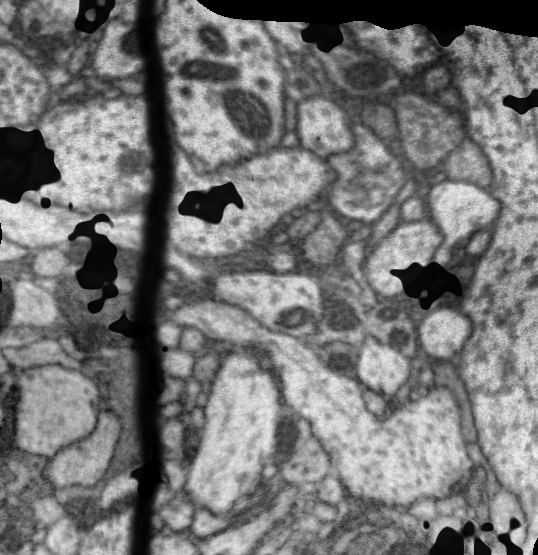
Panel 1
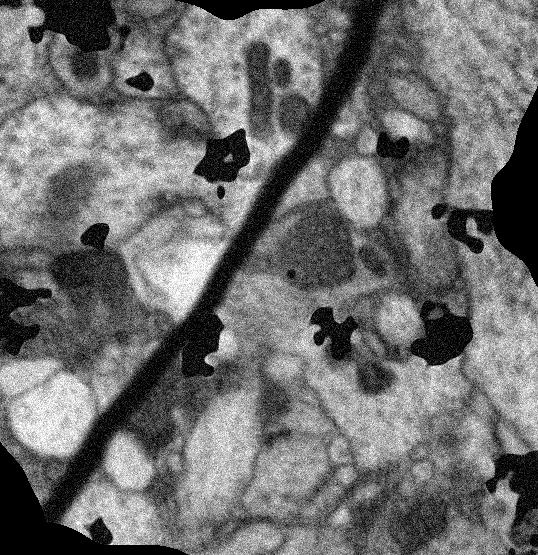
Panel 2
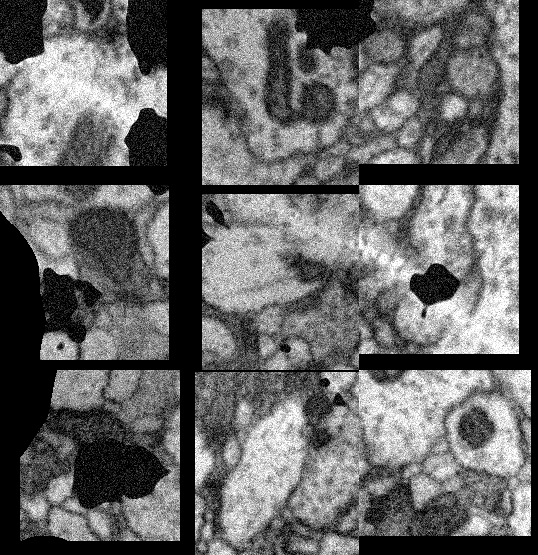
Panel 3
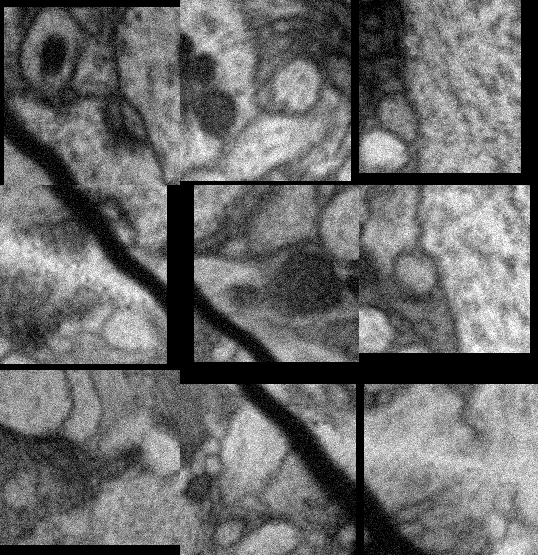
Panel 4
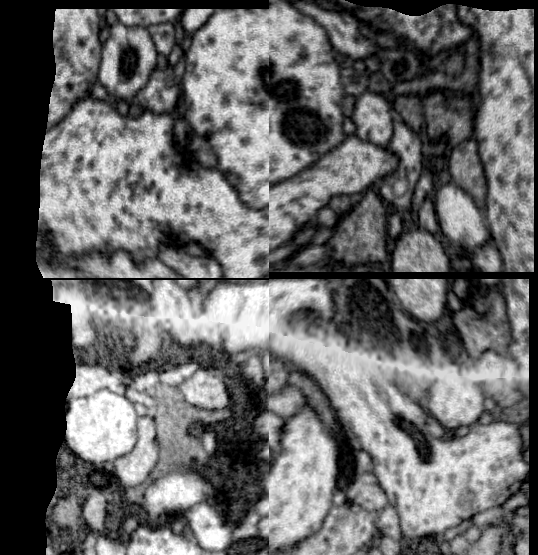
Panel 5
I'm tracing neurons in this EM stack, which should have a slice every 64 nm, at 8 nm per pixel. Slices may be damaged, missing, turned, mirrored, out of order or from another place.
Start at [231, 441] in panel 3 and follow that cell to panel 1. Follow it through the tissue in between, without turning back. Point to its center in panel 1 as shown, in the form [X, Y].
[178, 515]

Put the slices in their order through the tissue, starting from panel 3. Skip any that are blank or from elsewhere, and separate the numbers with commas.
3, 2, 4, 5, 1

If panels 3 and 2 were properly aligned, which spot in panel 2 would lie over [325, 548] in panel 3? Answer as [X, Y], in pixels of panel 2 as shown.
[292, 542]

